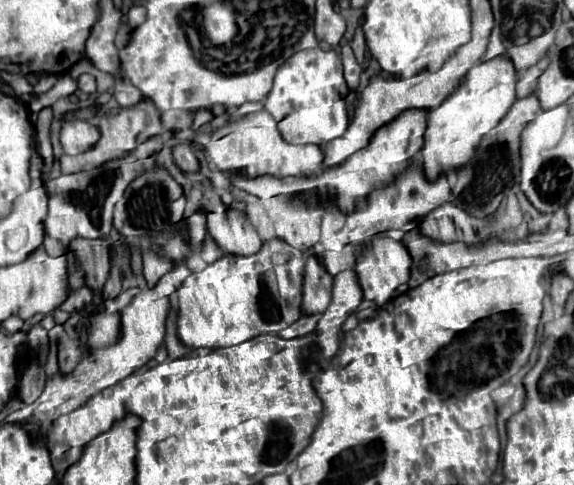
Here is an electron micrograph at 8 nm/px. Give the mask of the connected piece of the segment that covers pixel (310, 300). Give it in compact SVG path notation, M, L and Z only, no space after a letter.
M316 255L306 257L306 275L302 291L302 311L304 313L324 313L330 303L334 277L324 269Z

